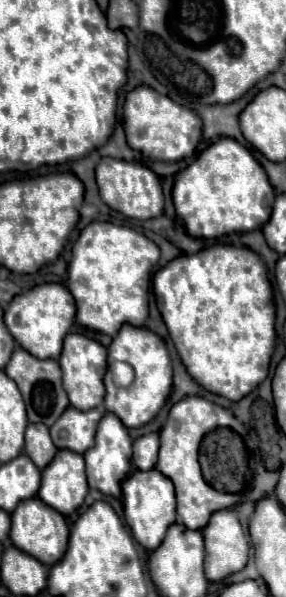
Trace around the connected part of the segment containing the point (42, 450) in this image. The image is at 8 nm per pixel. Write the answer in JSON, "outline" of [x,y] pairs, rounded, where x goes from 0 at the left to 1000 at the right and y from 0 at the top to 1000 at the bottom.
{"outline":[[[98,709],[91,715],[91,742],[84,742],[84,759],[105,762],[119,779],[133,786],[161,782],[182,765],[196,762],[196,745],[175,735],[168,715],[147,715],[147,709]]]}

